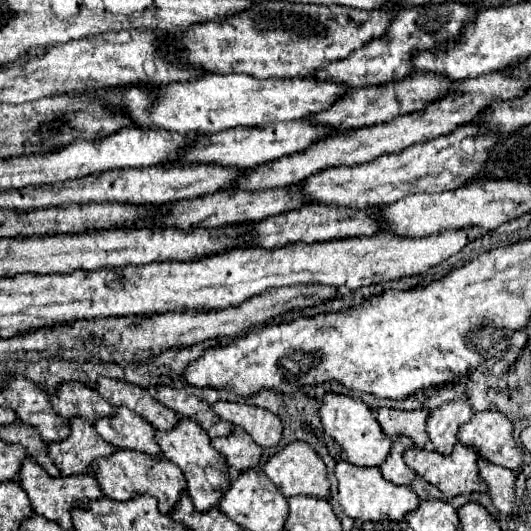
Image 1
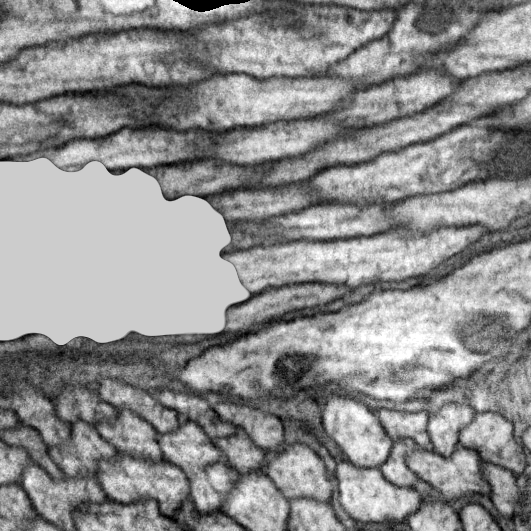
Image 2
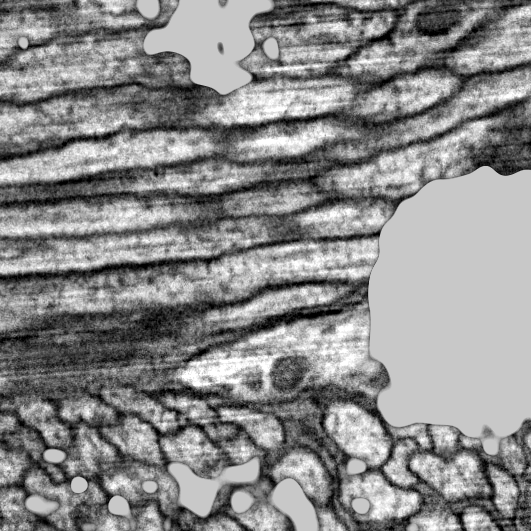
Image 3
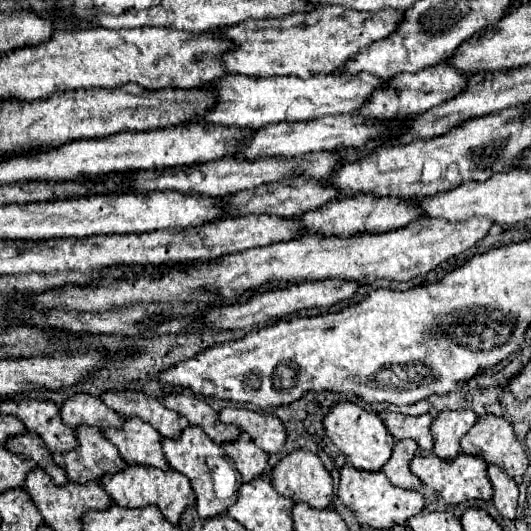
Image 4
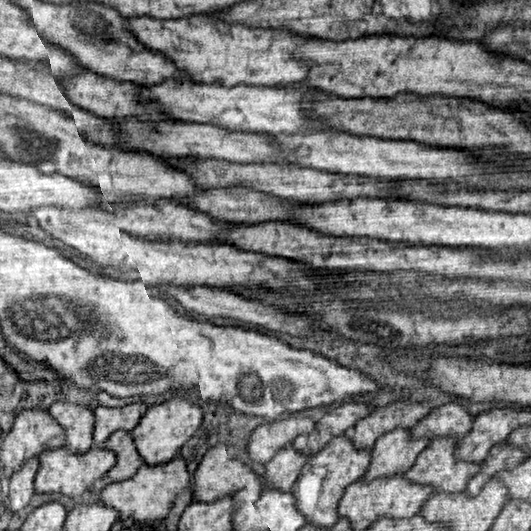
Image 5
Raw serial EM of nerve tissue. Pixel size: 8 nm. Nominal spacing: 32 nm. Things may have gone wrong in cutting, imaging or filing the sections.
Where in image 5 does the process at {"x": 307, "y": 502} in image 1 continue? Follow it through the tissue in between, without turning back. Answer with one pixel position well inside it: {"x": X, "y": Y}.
{"x": 202, "y": 524}

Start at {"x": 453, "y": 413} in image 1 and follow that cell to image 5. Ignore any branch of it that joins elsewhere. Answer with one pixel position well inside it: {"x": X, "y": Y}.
{"x": 77, "y": 421}

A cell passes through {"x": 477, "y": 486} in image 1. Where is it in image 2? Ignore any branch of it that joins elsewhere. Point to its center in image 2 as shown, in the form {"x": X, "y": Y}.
{"x": 460, "y": 475}

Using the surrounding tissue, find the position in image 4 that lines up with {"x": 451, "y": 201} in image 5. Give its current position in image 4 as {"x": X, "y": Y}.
{"x": 82, "y": 192}

